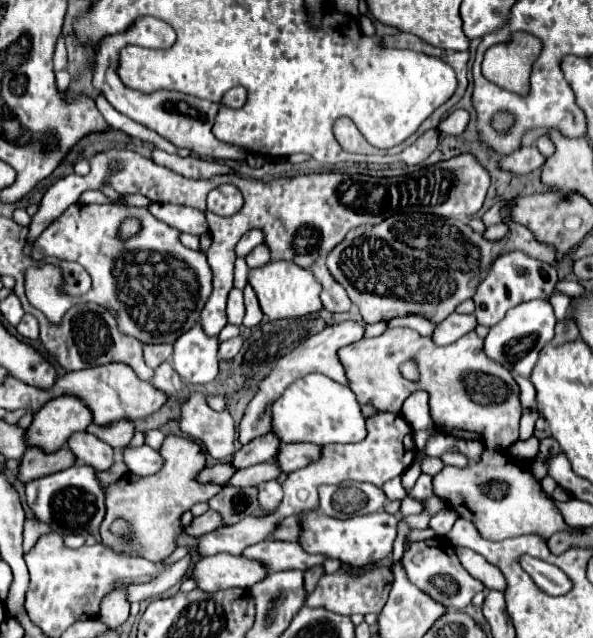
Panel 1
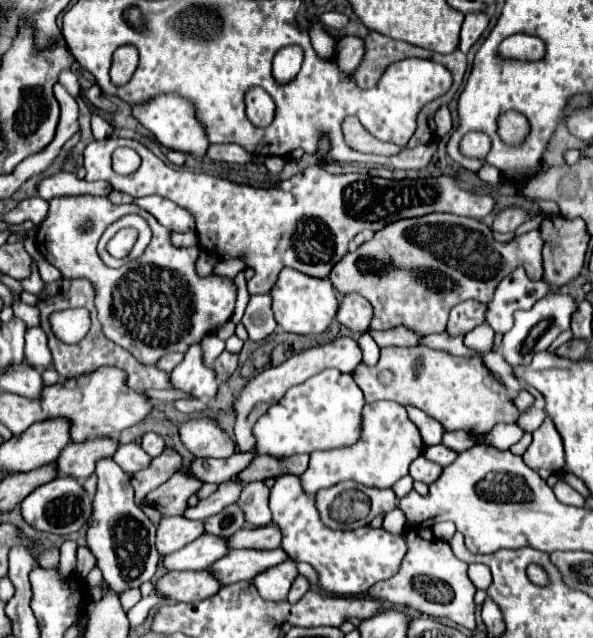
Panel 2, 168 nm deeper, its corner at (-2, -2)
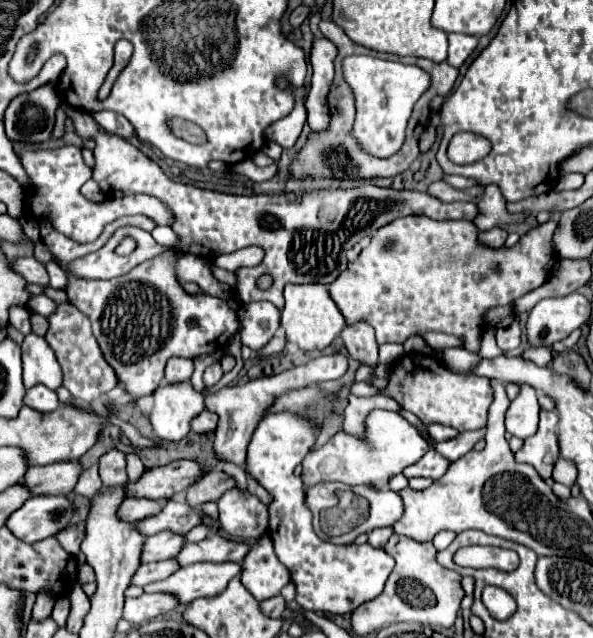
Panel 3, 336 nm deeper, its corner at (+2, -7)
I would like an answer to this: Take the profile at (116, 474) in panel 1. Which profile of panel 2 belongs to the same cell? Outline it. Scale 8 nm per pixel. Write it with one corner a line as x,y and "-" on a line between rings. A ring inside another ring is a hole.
97,437
83,443
69,443
57,457
57,475
69,475
73,479
87,479
95,471
95,463
105,457
113,457
117,441
109,437

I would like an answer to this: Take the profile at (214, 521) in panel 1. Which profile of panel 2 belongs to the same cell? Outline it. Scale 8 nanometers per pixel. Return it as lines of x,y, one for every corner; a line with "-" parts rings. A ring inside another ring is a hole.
163,517
157,525
157,551
169,555
203,533
203,521
189,521
185,517

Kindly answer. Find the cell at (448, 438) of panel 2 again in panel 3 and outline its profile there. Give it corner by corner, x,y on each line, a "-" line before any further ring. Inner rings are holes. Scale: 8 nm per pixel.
429,424
427,430
429,430
429,434
431,434
431,438
433,438
435,442
445,442
445,440
451,440
451,438
459,436
459,432
457,432
455,428
441,426
441,424

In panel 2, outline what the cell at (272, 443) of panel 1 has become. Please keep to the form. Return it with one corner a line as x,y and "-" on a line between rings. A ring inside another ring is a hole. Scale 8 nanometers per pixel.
235,453
229,459
193,459
189,467
189,475
199,479
201,483
225,483
231,481
239,471
243,471
249,461
253,459
253,453

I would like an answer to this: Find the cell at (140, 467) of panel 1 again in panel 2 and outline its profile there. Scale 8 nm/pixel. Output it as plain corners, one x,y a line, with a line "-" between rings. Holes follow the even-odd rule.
127,443
119,445
119,449
113,455
113,461
129,475
133,475
139,469
145,469
151,461
151,457
137,445
137,443

